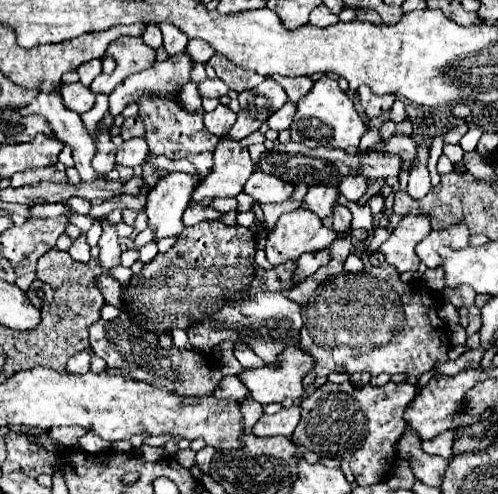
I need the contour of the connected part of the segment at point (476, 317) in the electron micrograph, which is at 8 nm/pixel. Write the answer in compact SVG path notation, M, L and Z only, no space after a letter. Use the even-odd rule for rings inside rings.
M469 306L469 328L467 328L467 336L479 332L481 328L481 310L477 306Z

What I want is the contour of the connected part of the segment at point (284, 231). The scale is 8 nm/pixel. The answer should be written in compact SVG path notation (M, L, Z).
M299 208L279 216L275 230L267 238L267 260L273 266L279 266L289 260L297 260L305 252L323 250L335 238L337 234L331 228L327 228L317 218L317 214Z

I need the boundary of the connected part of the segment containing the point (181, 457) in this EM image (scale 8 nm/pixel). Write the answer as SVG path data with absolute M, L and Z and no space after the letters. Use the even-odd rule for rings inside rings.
M187 448L185 450L179 450L176 454L175 459L184 468L187 468L189 470L196 464L195 452L192 451L190 448Z

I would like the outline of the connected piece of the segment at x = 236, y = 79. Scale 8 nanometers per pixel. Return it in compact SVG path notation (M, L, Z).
M215 54L209 64L215 68L217 76L229 86L229 90L235 90L235 92L243 92L247 88L253 88L255 84L261 84L265 80L265 76L253 72L253 70L247 70L247 68L241 68L241 66L235 66L231 60L227 60L223 54Z

